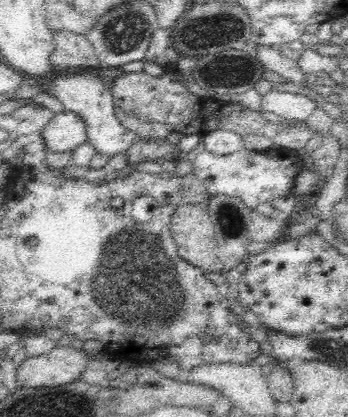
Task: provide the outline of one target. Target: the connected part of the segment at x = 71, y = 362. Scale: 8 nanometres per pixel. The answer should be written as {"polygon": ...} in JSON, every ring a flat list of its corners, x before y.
{"polygon":[[55,345,49,353,26,358,17,367,19,387,53,387,81,380,91,359,82,349]]}

